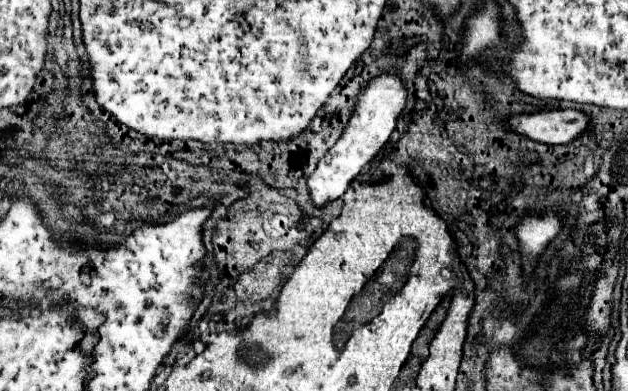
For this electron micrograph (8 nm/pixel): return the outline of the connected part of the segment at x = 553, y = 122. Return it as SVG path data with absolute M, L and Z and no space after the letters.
M549 110L509 120L511 128L545 144L569 144L585 134L591 126L591 116L581 110Z

